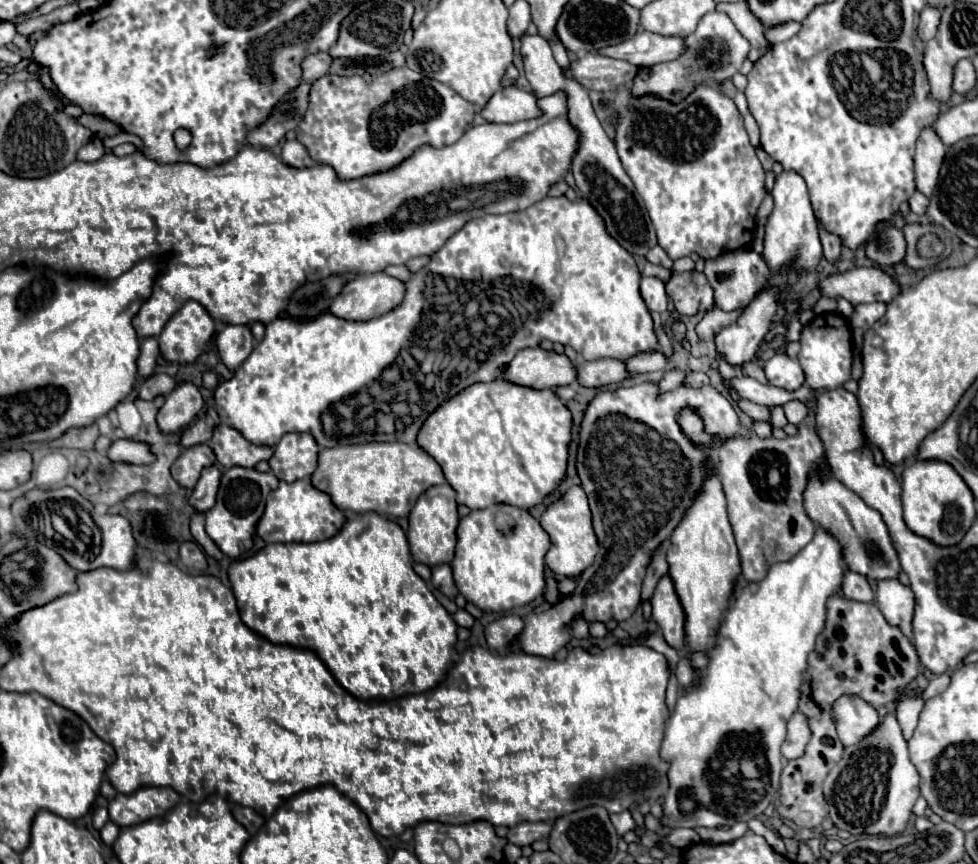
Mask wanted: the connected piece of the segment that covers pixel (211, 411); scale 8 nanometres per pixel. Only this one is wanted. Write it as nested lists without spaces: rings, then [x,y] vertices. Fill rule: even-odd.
[[[207,408],[207,414],[205,414],[199,422],[195,422],[193,426],[189,426],[189,428],[183,430],[181,440],[179,440],[179,446],[185,450],[185,448],[191,448],[191,446],[209,442],[211,432],[213,432],[213,428],[215,428],[219,422],[221,422],[221,420],[219,420],[215,408]]]

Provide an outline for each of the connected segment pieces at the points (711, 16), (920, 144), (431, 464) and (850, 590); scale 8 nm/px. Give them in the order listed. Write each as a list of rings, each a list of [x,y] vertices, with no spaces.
[[[709,12],[701,18],[697,30],[693,34],[683,36],[683,44],[687,44],[687,52],[679,56],[679,60],[659,62],[649,66],[647,72],[639,72],[631,84],[631,96],[659,96],[659,100],[671,100],[671,104],[679,104],[685,100],[697,86],[705,84],[723,84],[733,78],[747,60],[749,42],[739,34],[731,18],[723,12]]]
[[[925,128],[917,140],[915,152],[915,184],[917,190],[923,192],[925,196],[931,196],[937,186],[943,156],[945,156],[943,142],[937,138],[933,128]]]
[[[369,442],[366,444],[349,444],[349,446],[335,446],[335,448],[323,448],[319,452],[319,466],[311,476],[311,484],[329,494],[333,504],[339,510],[353,510],[353,512],[377,512],[387,514],[389,518],[405,518],[411,508],[415,506],[417,498],[431,486],[443,484],[443,472],[439,464],[417,444],[401,444],[401,442]]]
[[[851,570],[843,572],[841,590],[849,600],[857,600],[857,602],[871,602],[873,600],[873,590],[867,584],[867,578],[857,572],[851,572]]]

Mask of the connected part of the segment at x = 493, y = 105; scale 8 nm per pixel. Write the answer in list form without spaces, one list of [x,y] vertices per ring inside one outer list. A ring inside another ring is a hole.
[[[517,86],[497,90],[485,106],[479,108],[479,114],[487,122],[519,122],[539,116],[539,108],[535,104],[535,94],[523,92]]]

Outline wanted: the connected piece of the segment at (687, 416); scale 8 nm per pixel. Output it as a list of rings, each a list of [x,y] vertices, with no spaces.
[[[685,408],[685,410],[679,414],[679,424],[681,424],[681,428],[683,428],[683,432],[687,434],[689,440],[699,442],[699,444],[707,444],[707,442],[709,442],[709,436],[705,434],[701,420],[693,414],[691,408]]]

